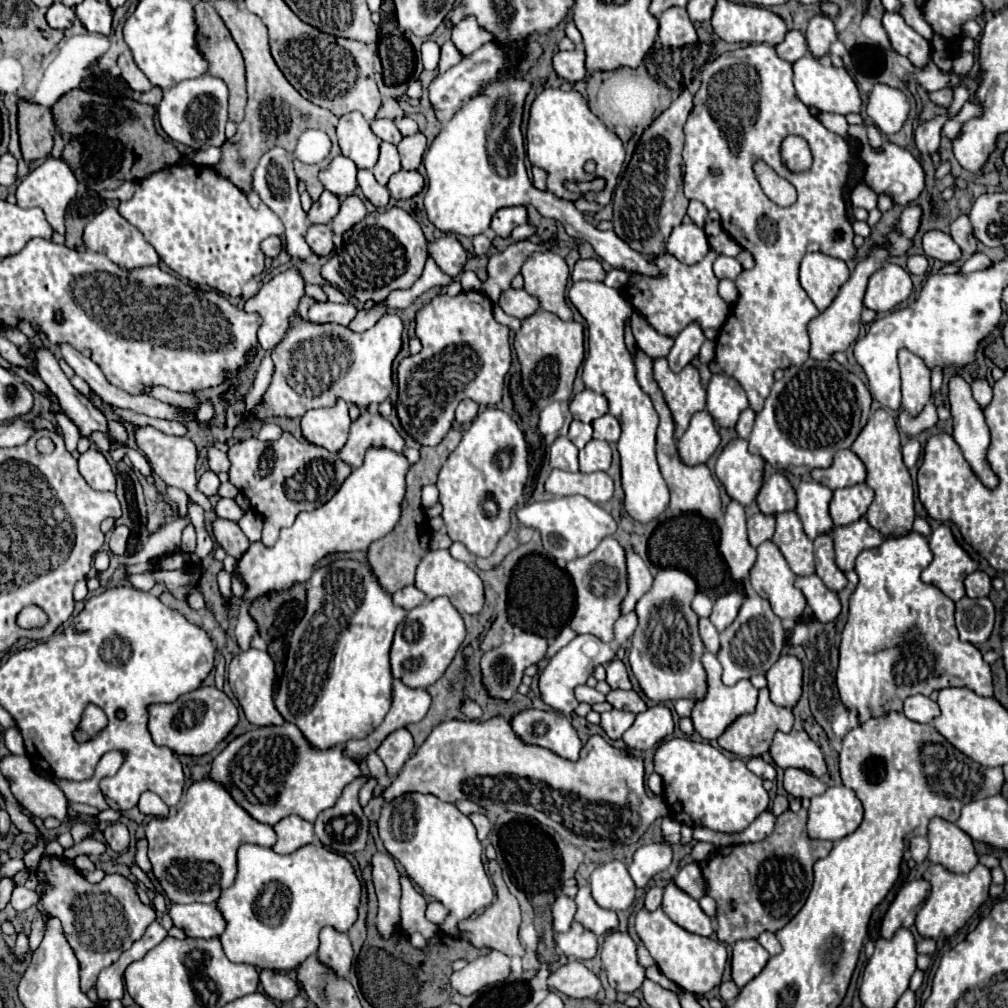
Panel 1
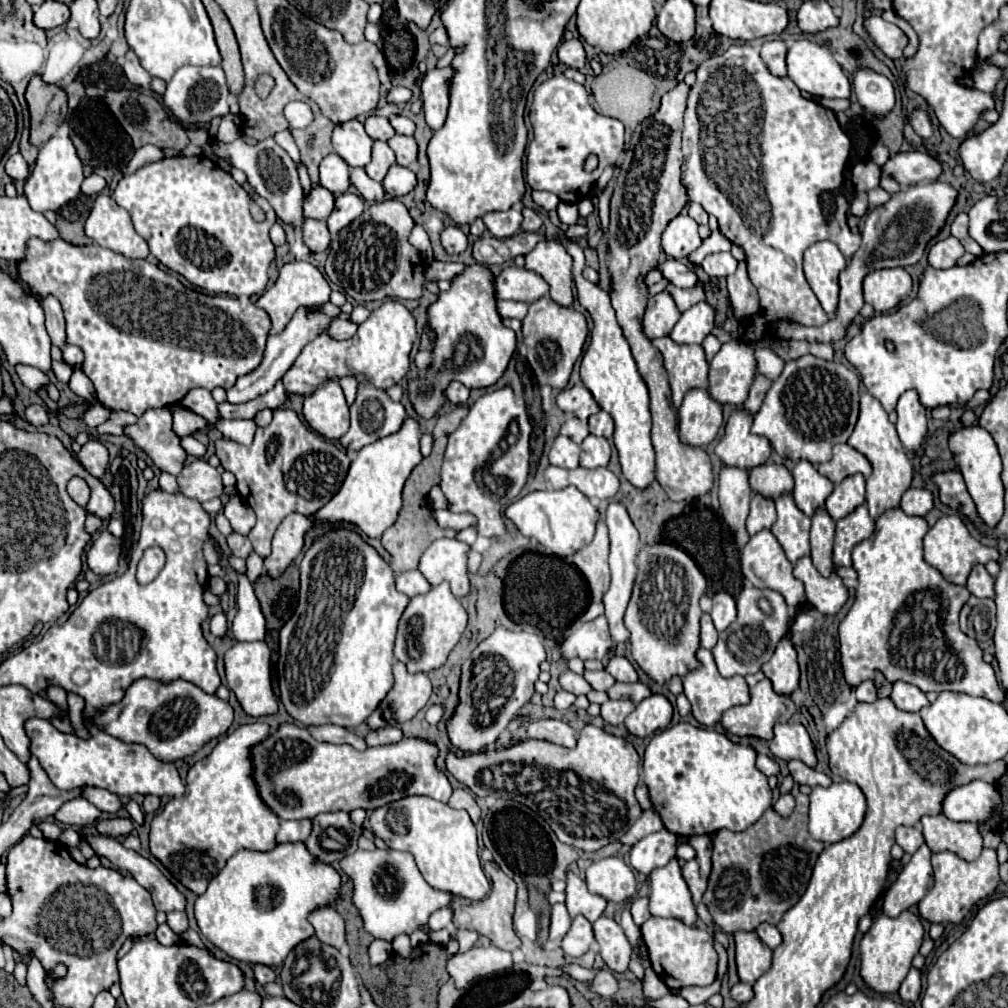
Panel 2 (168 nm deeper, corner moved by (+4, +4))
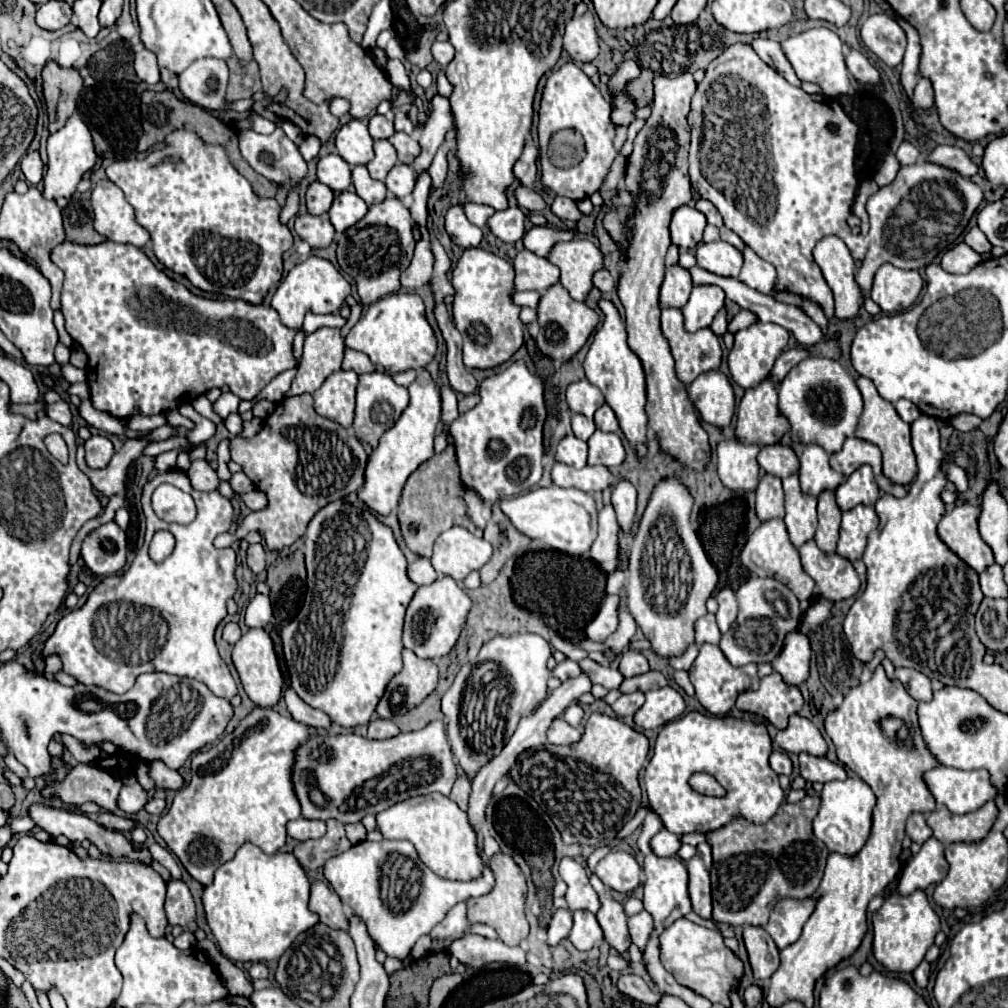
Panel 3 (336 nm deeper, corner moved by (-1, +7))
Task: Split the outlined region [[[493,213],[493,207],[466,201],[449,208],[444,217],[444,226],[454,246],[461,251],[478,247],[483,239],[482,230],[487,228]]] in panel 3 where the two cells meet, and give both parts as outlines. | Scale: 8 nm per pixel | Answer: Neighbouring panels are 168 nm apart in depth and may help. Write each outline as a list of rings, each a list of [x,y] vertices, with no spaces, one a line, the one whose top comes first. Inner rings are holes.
[[[463,201],[462,205],[464,206],[467,220],[469,220],[470,223],[476,225],[482,230],[487,228],[489,217],[495,213],[493,207],[466,201]]]
[[[462,204],[449,208],[444,217],[444,226],[451,242],[461,251],[478,247],[483,239],[482,229],[467,220]]]

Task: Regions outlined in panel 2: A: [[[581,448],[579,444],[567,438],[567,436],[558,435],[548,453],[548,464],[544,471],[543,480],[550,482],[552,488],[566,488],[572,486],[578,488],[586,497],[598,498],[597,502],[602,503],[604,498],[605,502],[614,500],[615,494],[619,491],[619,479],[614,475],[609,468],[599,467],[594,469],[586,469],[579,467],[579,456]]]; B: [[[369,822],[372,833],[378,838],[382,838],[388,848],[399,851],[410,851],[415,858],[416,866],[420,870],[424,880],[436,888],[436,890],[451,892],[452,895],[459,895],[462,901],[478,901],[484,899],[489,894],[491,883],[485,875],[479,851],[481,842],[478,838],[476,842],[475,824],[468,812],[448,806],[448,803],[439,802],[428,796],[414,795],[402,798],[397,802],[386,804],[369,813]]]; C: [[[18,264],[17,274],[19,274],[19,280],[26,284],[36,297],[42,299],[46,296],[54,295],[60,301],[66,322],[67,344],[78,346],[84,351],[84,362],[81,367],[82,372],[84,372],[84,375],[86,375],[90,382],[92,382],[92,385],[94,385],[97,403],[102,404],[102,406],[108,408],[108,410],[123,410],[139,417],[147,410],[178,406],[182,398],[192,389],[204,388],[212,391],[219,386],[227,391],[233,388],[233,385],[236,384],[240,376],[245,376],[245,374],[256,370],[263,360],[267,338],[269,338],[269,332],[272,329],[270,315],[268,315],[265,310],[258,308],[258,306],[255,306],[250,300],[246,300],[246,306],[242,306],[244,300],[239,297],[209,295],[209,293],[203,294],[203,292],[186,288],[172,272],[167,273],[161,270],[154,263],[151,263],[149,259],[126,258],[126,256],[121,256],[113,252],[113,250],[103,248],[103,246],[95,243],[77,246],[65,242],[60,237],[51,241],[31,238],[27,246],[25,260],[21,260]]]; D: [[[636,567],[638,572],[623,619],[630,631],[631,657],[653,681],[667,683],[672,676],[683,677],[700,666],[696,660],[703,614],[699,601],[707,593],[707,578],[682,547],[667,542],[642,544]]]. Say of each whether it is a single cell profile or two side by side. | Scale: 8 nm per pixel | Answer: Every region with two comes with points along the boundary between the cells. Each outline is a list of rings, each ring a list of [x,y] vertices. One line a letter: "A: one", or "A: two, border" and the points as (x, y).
A: two, border (548, 464), (567, 468), (578, 467)
B: one
C: one
D: one

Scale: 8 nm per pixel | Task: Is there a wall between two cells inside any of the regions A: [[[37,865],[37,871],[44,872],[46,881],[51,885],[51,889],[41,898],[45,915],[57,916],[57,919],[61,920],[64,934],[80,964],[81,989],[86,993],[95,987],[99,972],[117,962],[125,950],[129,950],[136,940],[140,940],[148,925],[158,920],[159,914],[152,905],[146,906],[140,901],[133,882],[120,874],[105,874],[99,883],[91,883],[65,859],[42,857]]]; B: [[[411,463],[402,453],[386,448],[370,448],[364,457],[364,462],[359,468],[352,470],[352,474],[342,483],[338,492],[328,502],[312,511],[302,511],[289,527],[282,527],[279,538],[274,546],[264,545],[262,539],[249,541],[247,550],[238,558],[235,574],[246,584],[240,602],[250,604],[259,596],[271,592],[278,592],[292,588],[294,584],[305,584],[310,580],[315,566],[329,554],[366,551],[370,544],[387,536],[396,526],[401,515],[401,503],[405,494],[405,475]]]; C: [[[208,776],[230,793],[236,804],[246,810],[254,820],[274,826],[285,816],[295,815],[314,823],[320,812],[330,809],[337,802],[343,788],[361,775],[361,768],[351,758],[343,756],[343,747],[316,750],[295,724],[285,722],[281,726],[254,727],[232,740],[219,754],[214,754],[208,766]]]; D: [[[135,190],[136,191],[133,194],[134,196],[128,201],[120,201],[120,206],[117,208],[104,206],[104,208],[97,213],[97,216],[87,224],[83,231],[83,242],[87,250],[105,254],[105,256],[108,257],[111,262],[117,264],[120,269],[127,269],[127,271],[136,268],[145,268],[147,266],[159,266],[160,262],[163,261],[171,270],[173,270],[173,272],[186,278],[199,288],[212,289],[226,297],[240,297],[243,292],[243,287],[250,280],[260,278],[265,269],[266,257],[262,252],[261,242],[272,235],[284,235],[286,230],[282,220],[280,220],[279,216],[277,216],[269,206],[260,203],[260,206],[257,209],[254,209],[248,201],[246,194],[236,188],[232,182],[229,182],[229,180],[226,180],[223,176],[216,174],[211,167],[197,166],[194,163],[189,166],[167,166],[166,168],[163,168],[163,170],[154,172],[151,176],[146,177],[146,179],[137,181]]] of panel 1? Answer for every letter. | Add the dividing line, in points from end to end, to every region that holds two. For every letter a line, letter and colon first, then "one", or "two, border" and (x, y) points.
A: one
B: one
C: one
D: two, border (117, 208), (118, 212), (142, 234), (161, 260)

